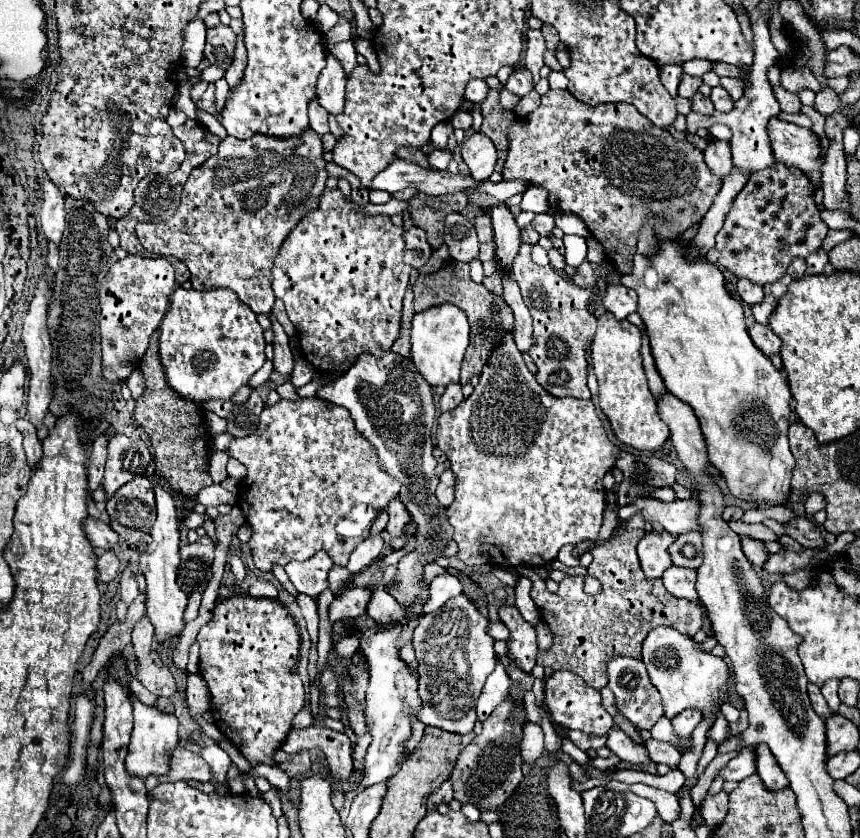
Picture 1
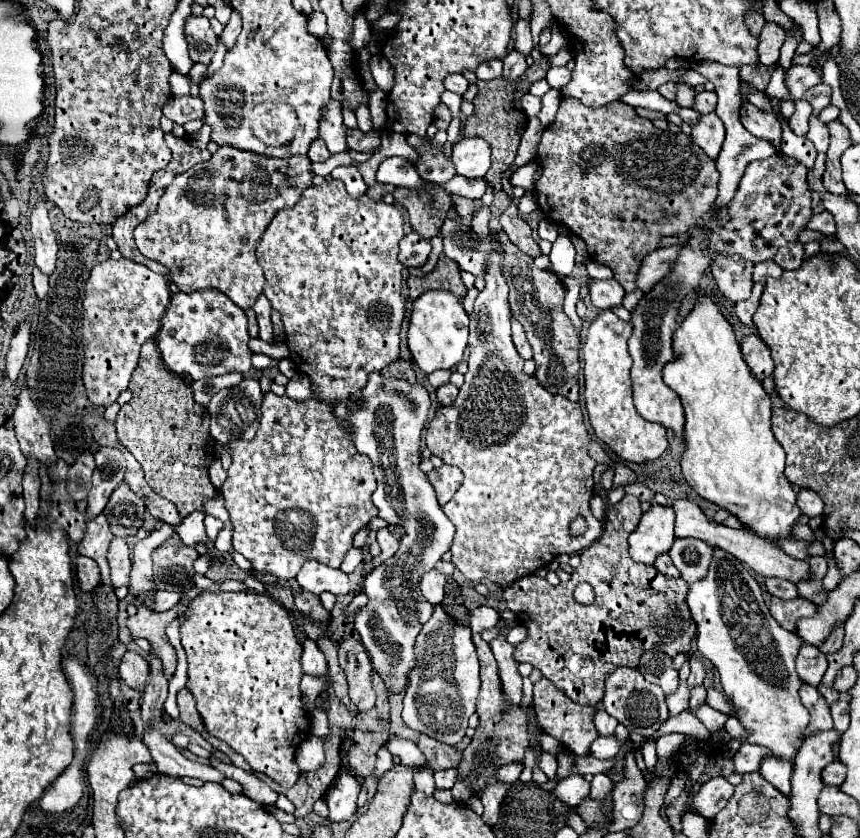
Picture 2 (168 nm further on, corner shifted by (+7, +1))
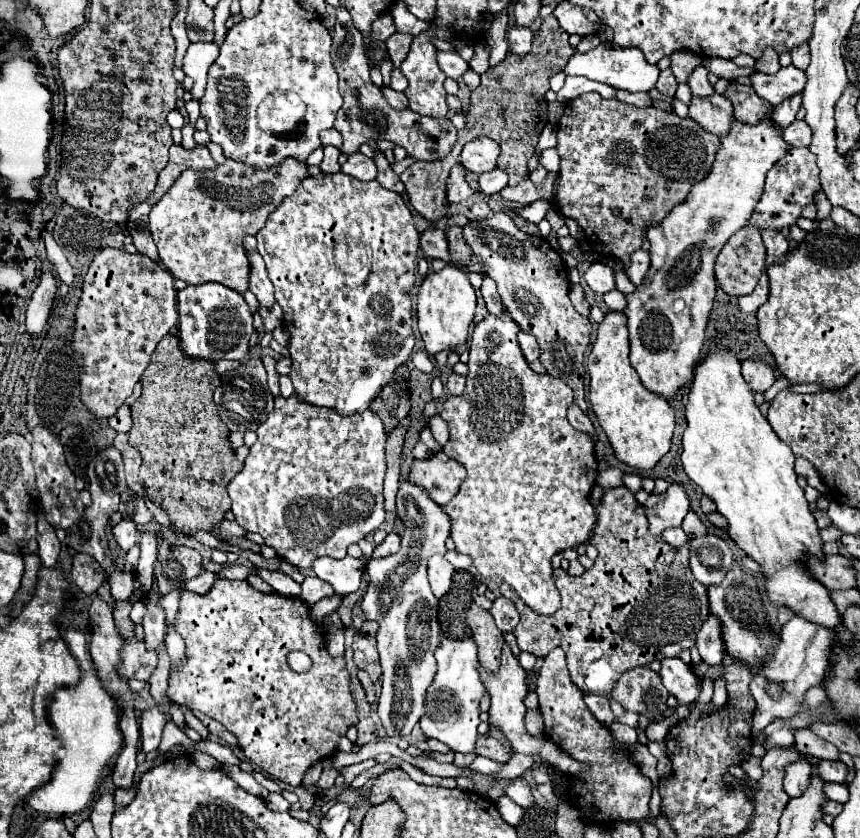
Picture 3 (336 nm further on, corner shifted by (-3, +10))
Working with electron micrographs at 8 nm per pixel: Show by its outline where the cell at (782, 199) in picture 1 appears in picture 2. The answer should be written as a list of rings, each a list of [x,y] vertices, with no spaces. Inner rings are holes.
[[[775,153],[769,159],[749,163],[727,209],[729,221],[713,231],[709,251],[713,255],[725,257],[737,255],[753,265],[771,261],[777,255],[779,247],[795,243],[799,239],[801,231],[807,229],[807,223],[813,217],[807,167],[783,153]]]

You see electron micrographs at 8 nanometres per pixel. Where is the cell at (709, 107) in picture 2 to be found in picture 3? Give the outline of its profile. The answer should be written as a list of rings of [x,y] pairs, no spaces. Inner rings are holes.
[[[699,64],[699,66],[689,74],[689,86],[691,86],[693,96],[707,98],[707,96],[713,94],[713,86],[709,84],[707,74],[709,74],[709,70],[707,70],[703,64]]]

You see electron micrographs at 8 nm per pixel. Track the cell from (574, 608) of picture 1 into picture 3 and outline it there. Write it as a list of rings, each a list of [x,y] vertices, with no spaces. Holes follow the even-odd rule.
[[[625,486],[603,488],[603,498],[595,510],[597,522],[589,544],[599,550],[599,556],[593,568],[585,570],[581,576],[571,576],[563,572],[563,568],[557,568],[553,572],[555,584],[559,586],[563,598],[563,610],[557,610],[553,616],[539,616],[533,610],[527,610],[527,606],[519,602],[515,590],[511,590],[511,586],[507,586],[505,582],[499,586],[499,592],[515,604],[521,616],[519,624],[513,630],[521,650],[543,658],[549,650],[559,646],[565,650],[571,680],[581,692],[609,694],[623,672],[645,666],[659,658],[679,656],[681,650],[691,648],[701,624],[709,616],[709,600],[707,588],[699,586],[699,582],[695,582],[695,576],[691,574],[689,544],[673,548],[663,540],[663,536],[651,534],[645,524],[645,510],[635,500],[635,494],[631,490],[627,490]]]

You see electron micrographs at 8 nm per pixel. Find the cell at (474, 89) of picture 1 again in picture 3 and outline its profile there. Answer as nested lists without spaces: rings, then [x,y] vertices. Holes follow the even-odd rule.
[[[437,50],[437,64],[445,72],[445,76],[449,76],[453,80],[459,80],[463,76],[463,72],[467,70],[467,66],[469,66],[459,54],[441,52],[441,50]]]

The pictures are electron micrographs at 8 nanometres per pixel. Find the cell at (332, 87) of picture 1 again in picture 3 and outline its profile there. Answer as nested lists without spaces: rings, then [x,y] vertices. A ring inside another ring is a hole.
[[[331,128],[331,130],[325,130],[321,134],[321,142],[323,142],[323,146],[335,146],[335,148],[339,148],[343,138],[341,138],[341,134],[335,128]]]

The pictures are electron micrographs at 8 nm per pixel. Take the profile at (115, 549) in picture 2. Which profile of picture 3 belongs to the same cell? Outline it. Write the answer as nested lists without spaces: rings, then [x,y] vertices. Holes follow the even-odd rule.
[[[123,518],[119,524],[113,526],[113,536],[115,536],[117,544],[127,552],[131,546],[137,544],[137,526],[135,526],[135,522]]]

